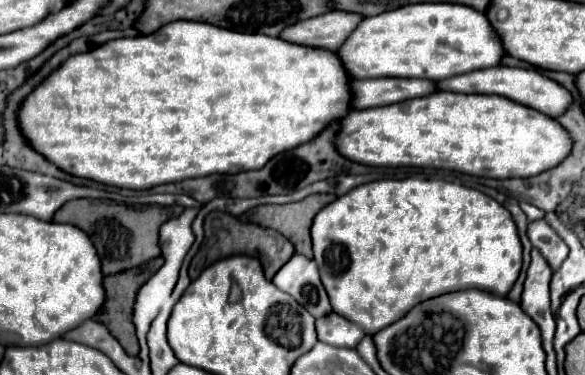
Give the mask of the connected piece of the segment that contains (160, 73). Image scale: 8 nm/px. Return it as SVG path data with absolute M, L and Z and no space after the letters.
M173 21L159 31L143 37L123 37L107 41L87 53L71 55L67 61L59 65L57 71L49 73L21 103L17 111L17 121L23 139L31 145L33 151L43 155L47 161L63 169L65 173L81 179L91 179L97 183L121 187L121 189L151 189L163 183L175 183L191 177L205 177L213 173L239 173L249 169L261 169L271 157L281 151L289 151L301 143L311 141L323 125L333 119L343 119L349 113L349 79L343 71L339 57L333 51L317 51L313 47L301 47L295 43L287 43L277 37L253 35L253 33L235 33L227 29L219 29L209 23L197 21Z

